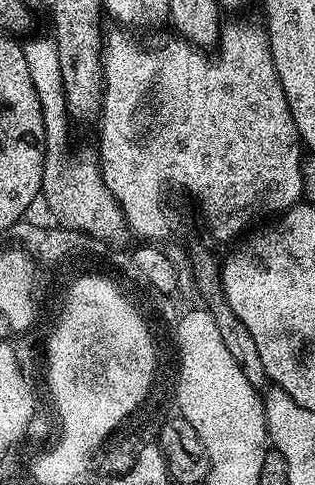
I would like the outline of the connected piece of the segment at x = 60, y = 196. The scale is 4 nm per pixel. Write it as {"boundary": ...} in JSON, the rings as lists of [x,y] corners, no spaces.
{"boundary":[[[40,35],[21,44],[28,73],[32,78],[36,95],[40,98],[41,114],[44,115],[46,135],[45,173],[42,176],[43,202],[46,201],[53,215],[63,228],[74,229],[94,239],[115,239],[125,230],[122,208],[103,182],[101,166],[93,159],[68,159],[64,156],[64,145],[68,141],[70,120],[64,103],[61,80],[60,57],[53,36]]]}

